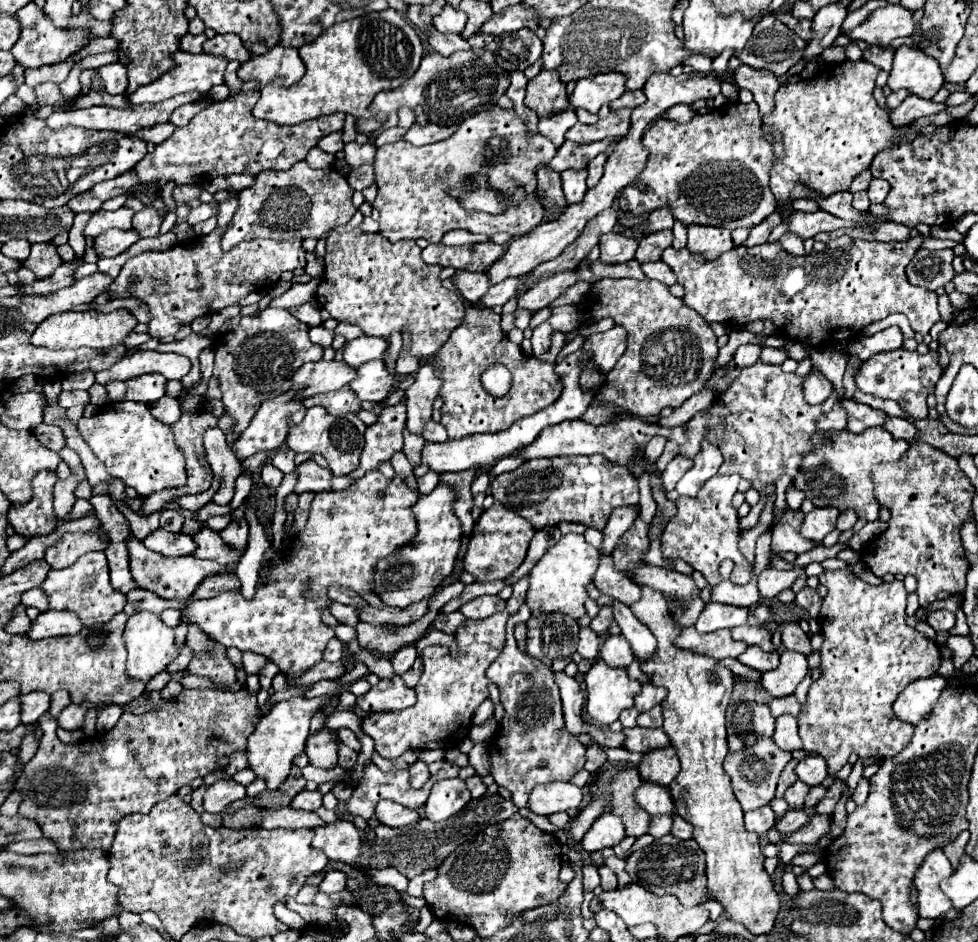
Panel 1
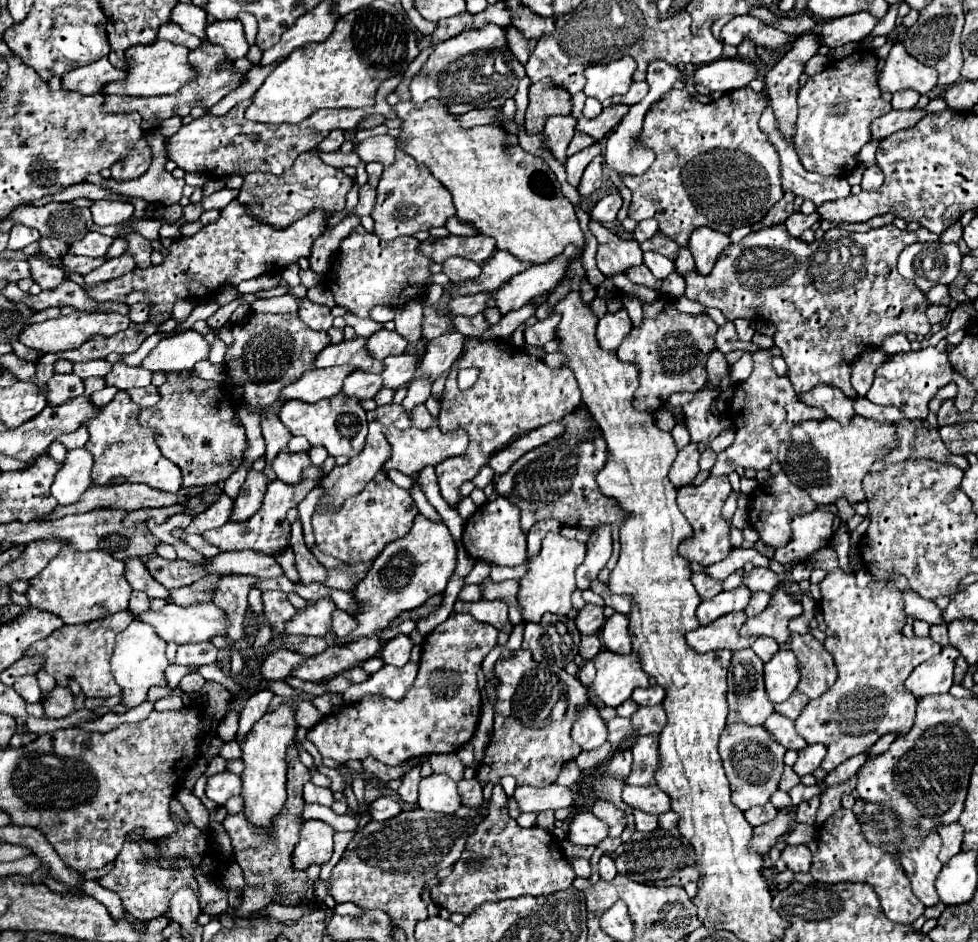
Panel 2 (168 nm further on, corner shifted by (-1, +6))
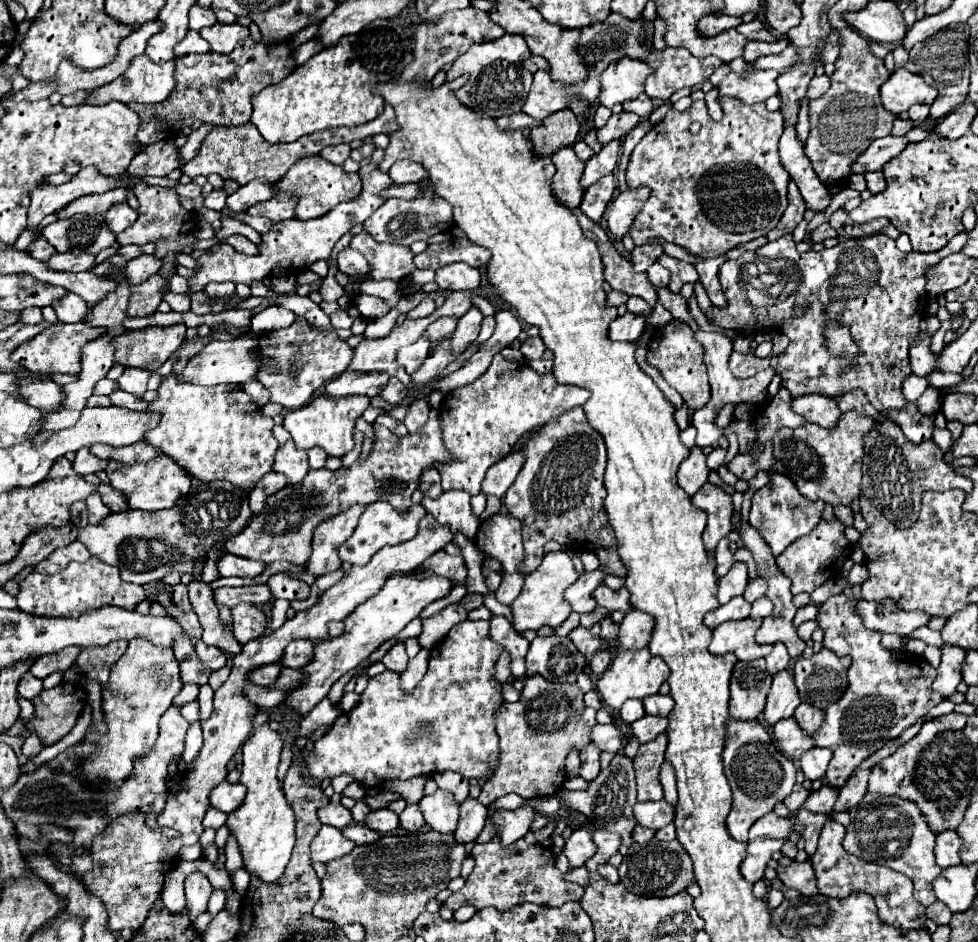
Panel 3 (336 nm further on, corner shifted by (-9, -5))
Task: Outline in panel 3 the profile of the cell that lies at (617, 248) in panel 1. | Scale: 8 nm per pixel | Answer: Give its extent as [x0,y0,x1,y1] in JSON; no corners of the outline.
[573,209,657,309]

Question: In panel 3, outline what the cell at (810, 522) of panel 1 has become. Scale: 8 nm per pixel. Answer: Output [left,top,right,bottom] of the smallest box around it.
[777,519,851,595]

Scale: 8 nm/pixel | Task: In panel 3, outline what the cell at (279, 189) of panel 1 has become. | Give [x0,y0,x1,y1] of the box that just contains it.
[277,155,361,221]

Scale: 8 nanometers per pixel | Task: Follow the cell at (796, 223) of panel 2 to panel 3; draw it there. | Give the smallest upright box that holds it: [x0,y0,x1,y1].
[811,223,837,243]

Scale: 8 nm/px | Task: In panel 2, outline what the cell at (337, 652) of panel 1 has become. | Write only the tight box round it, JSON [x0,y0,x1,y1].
[297,636,329,656]

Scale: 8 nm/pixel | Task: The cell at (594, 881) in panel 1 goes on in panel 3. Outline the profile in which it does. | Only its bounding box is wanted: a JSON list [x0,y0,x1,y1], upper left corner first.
[565,865,589,887]

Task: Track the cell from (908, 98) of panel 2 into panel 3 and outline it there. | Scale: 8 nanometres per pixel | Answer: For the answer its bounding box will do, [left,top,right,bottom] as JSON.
[909,105,929,123]

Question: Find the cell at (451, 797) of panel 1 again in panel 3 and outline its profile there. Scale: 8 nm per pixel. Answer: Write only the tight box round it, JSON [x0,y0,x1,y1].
[419,789,459,833]

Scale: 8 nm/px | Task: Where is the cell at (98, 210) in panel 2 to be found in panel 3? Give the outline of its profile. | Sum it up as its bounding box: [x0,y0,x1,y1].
[105,203,137,233]

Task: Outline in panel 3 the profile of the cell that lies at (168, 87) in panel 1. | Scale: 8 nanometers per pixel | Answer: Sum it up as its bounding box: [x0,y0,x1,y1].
[87,55,175,105]

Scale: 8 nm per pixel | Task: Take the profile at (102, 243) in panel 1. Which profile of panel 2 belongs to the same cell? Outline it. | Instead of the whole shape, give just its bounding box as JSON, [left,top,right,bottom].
[69,232,115,258]

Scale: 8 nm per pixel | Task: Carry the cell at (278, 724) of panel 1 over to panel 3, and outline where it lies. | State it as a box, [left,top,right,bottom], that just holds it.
[225,708,295,883]

